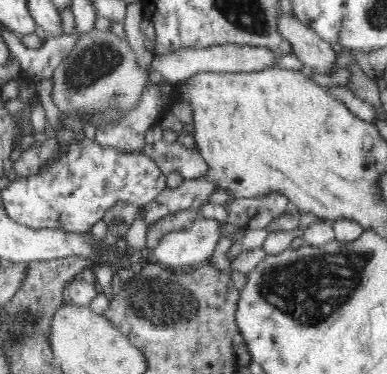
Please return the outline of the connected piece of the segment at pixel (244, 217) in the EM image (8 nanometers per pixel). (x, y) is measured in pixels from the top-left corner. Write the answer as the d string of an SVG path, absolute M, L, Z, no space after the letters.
M270 192L255 198L233 198L228 205L216 205L210 201L202 205L198 212L202 218L216 219L237 228L260 230L290 208L284 194Z

